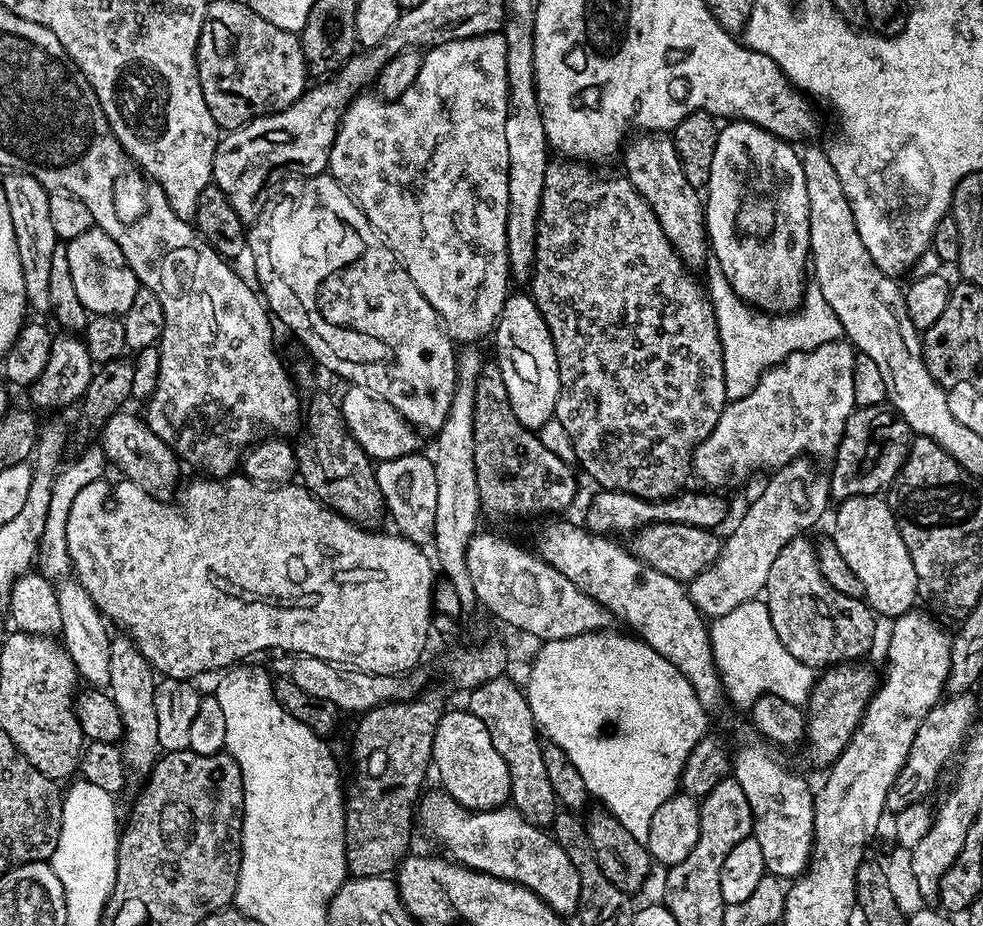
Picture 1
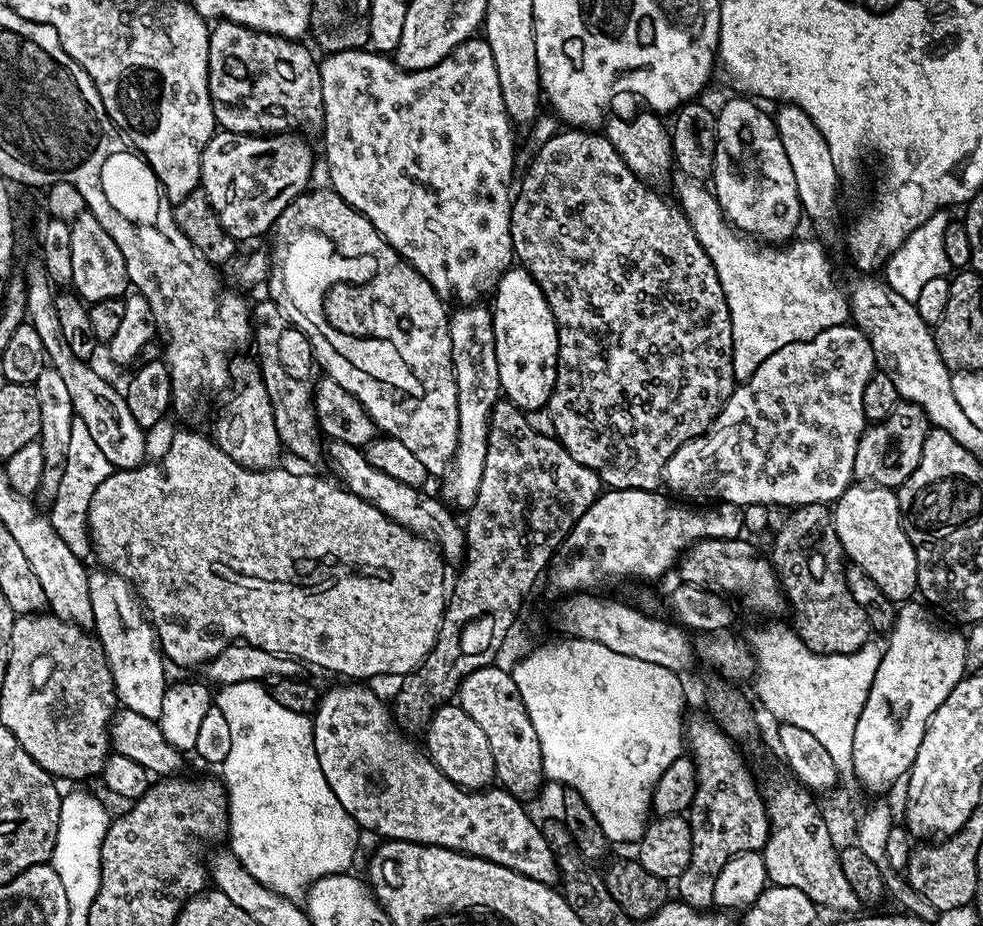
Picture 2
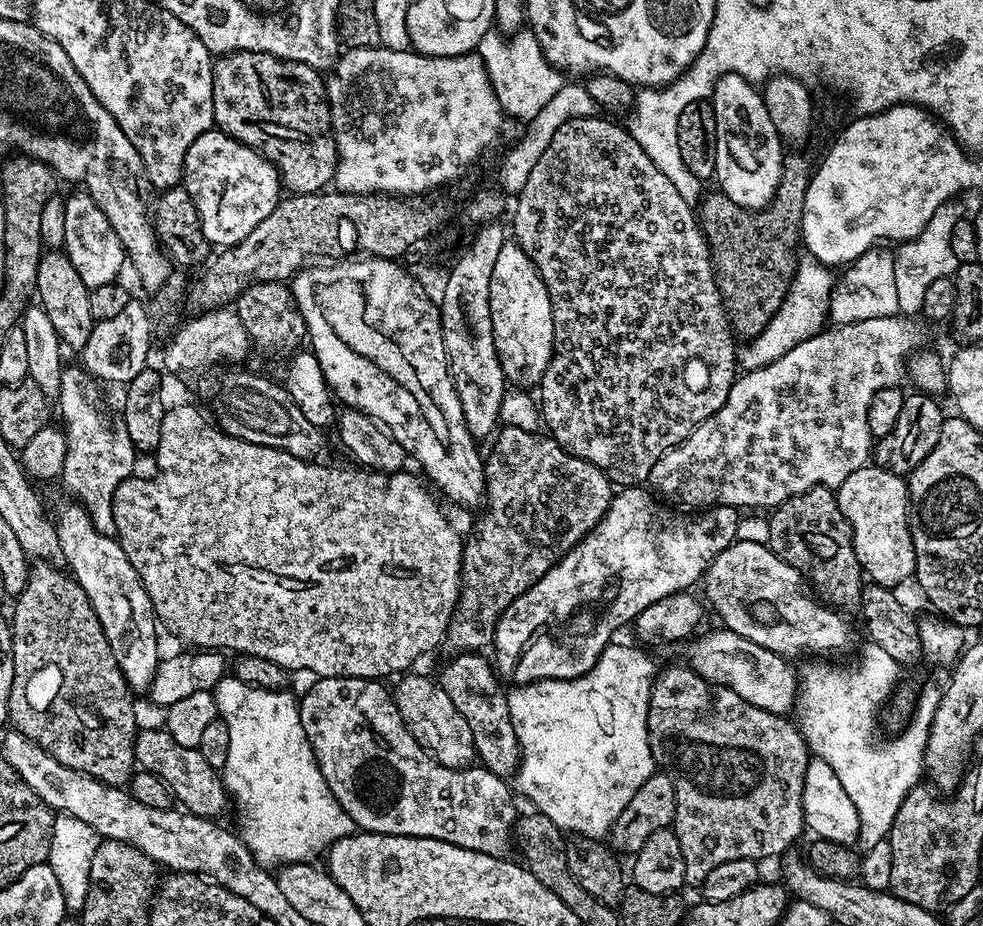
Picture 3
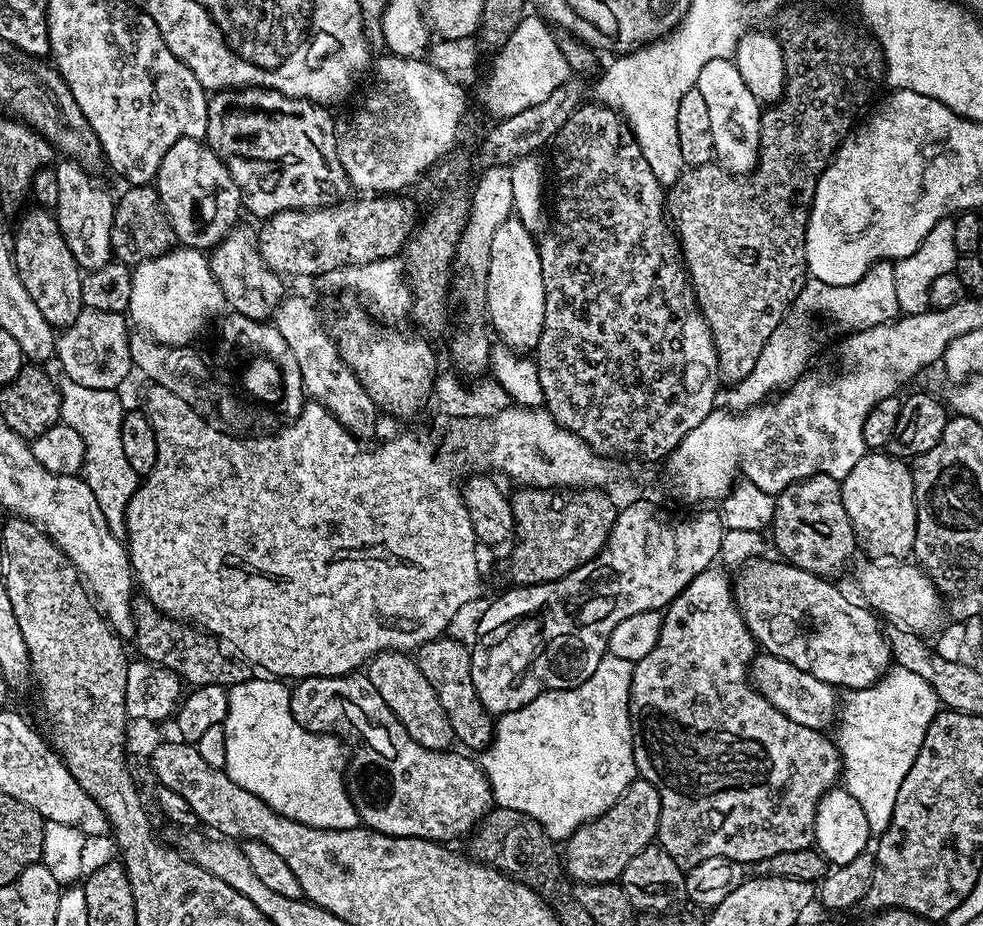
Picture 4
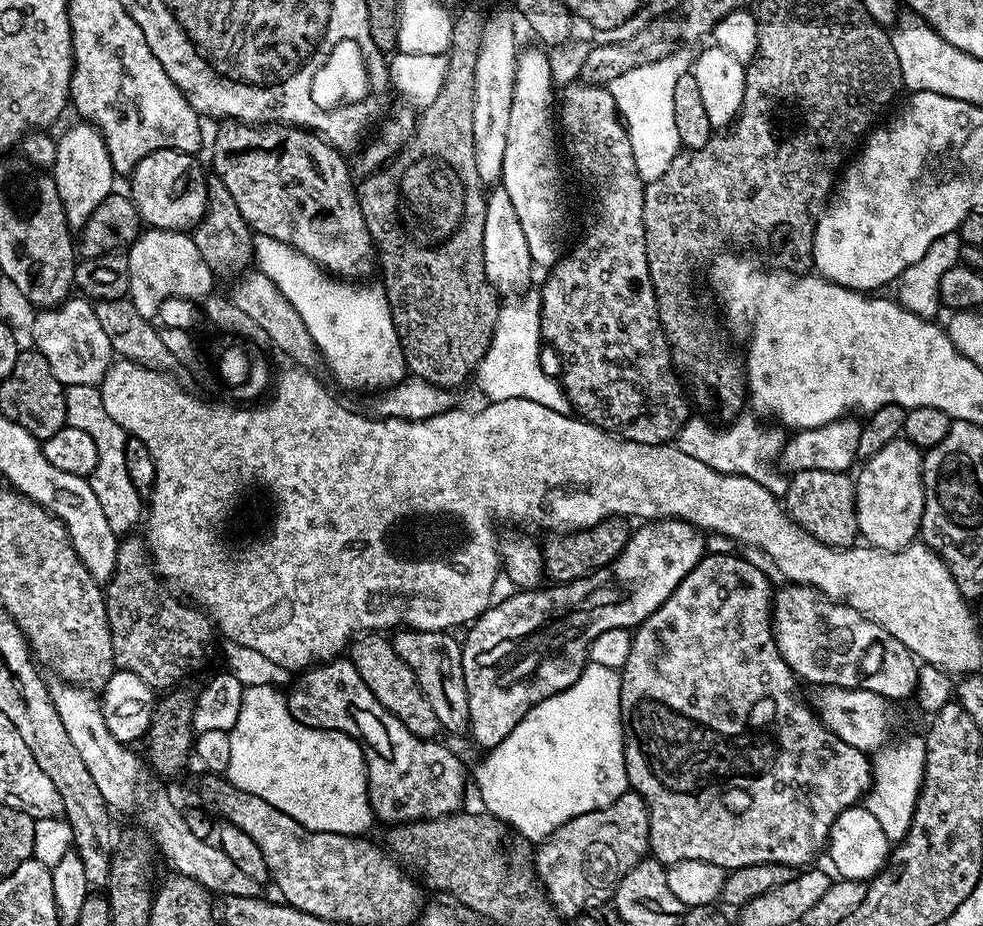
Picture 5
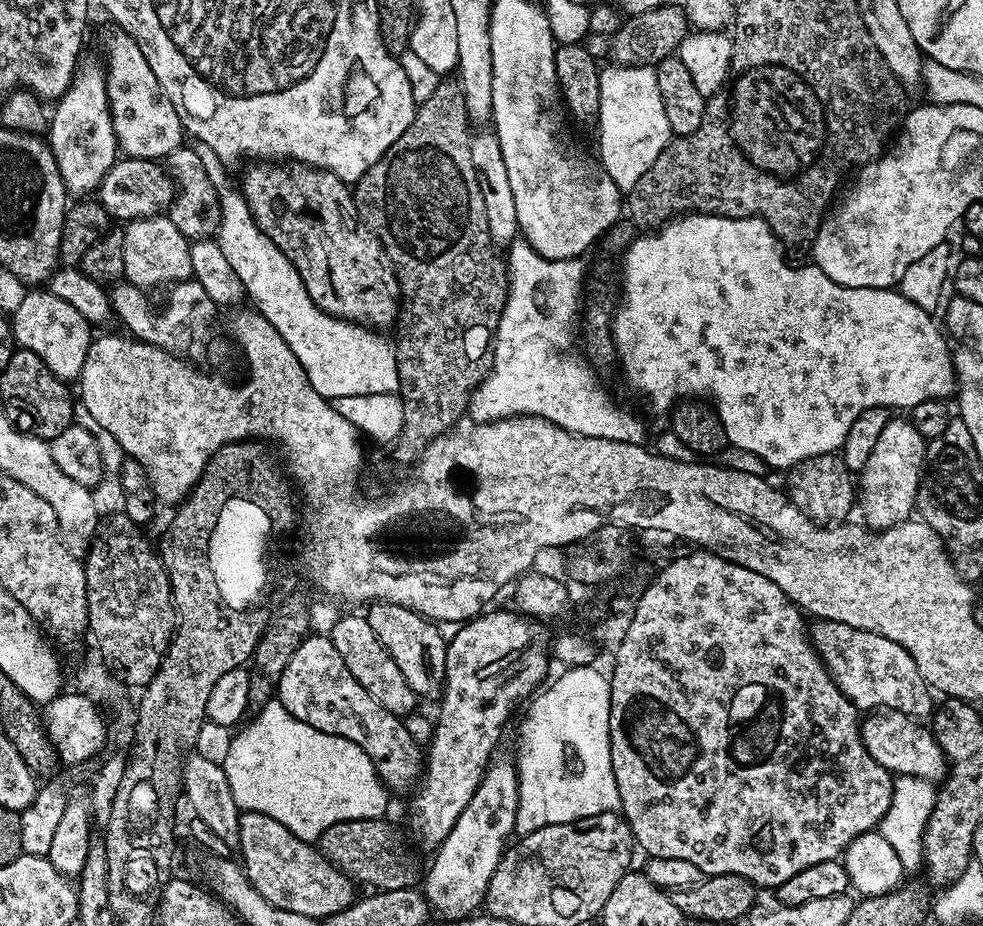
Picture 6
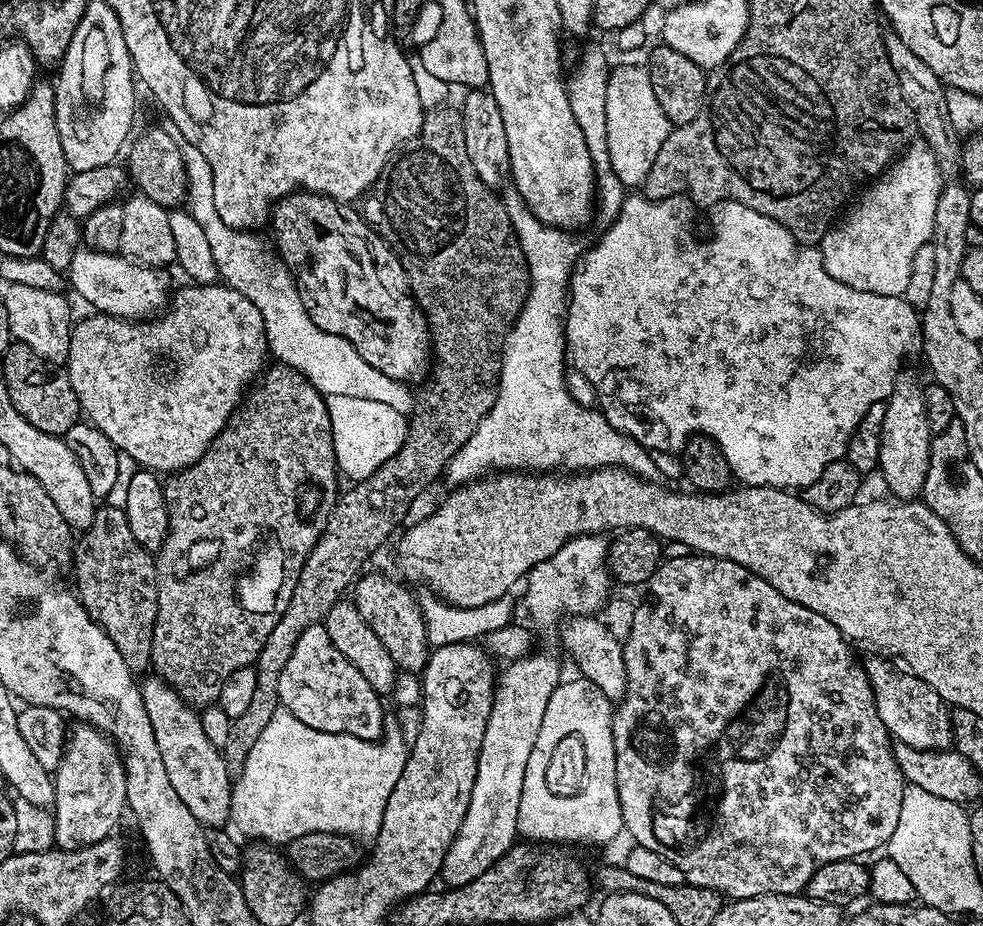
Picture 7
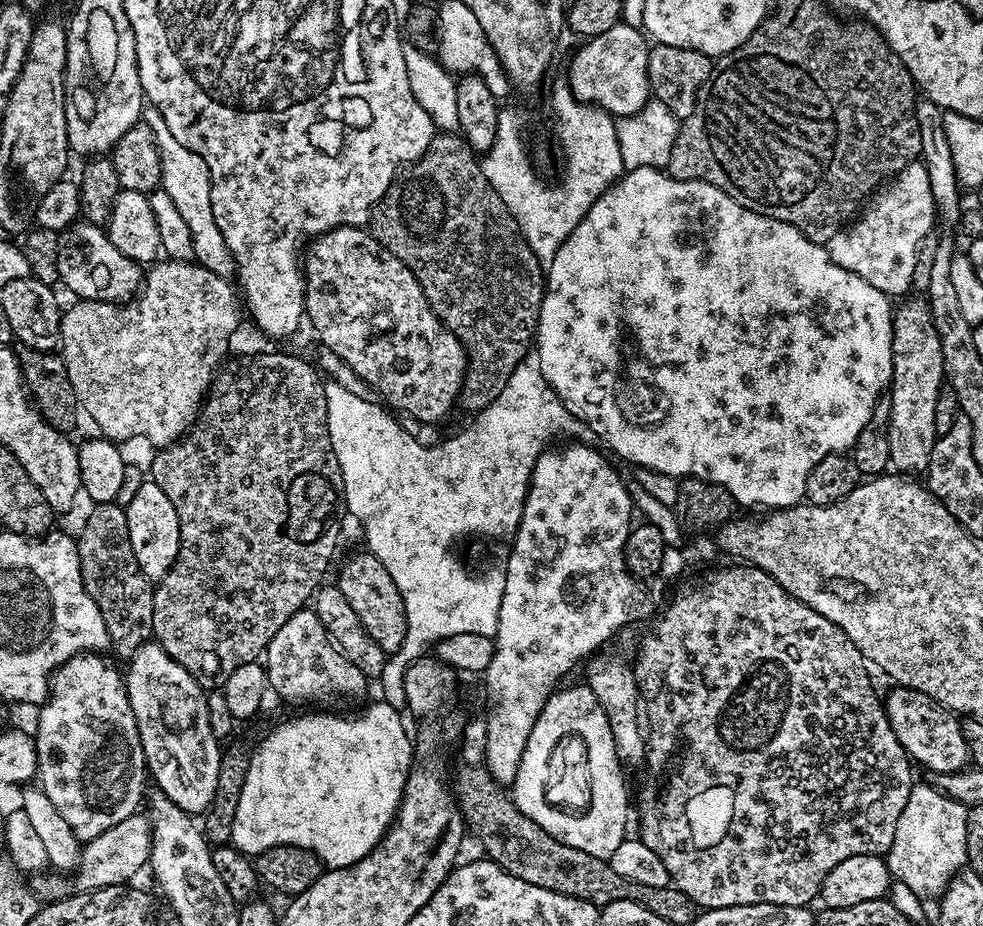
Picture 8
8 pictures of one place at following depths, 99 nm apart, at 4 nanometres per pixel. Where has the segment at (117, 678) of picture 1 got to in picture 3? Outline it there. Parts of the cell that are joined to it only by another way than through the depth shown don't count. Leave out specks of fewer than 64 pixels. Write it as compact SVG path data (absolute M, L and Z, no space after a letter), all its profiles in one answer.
M71 503L54 520L60 555L63 563L68 563L66 568L72 579L80 583L82 590L86 590L86 598L90 598L90 606L94 606L98 622L102 622L106 642L110 642L110 650L114 650L114 658L128 687L133 693L140 694L143 688L144 691L151 689L156 667L162 659L160 644L156 641L158 621L150 594L138 578L134 566L130 566L130 558L126 558L120 541L99 532L88 517L88 511L79 503Z

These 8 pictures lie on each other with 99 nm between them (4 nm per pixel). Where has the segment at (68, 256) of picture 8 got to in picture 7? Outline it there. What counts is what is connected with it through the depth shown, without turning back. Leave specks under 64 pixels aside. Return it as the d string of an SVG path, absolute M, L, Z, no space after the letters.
M81 247L72 256L66 277L71 291L76 291L97 313L118 316L121 320L147 322L169 307L174 287L166 273L163 267L148 267L121 254Z

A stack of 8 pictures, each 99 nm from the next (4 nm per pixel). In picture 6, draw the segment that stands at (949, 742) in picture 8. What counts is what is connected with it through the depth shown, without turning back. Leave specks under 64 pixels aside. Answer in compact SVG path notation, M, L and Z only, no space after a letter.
M817 619L810 628L810 639L813 648L820 656L824 668L832 676L832 680L852 699L853 704L860 710L895 710L913 718L931 717L934 712L934 703L932 704L933 689L922 678L914 658L898 642L890 642L882 634L874 634L866 630L858 630L854 626L846 626L842 622L833 620Z

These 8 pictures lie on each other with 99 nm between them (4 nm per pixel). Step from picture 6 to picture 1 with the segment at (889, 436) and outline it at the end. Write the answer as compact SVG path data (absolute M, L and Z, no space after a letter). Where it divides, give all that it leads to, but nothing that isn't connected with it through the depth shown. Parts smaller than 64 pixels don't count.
M855 496L843 501L836 512L836 529L830 537L837 544L839 553L854 570L864 591L863 599L877 617L895 618L913 611L917 603L914 562L902 542L902 534L896 525L896 516L887 499L875 496Z

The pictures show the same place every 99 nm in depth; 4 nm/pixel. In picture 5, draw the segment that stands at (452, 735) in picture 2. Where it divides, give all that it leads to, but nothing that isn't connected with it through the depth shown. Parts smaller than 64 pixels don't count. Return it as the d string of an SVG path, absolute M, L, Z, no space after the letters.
M361 635L351 645L350 659L352 665L358 670L362 682L370 686L370 694L374 694L374 698L378 698L378 702L382 702L382 706L386 706L386 710L390 710L390 714L394 714L394 718L398 718L398 722L402 722L402 726L410 730L410 734L423 740L441 735L442 729L438 717L434 714L434 709L430 707L430 702L426 702L426 698L420 693L414 678L414 670L410 670L410 666L406 666L406 662L398 658L392 641L387 635Z

